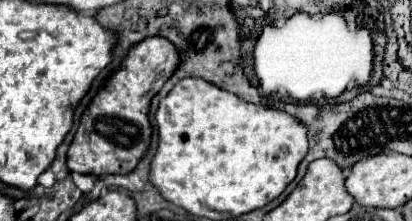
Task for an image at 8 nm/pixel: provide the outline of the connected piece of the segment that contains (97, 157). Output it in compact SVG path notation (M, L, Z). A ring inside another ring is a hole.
M160 36L136 44L122 68L106 82L106 88L90 102L68 150L68 168L80 174L128 174L150 148L152 124L148 118L150 100L180 64L176 46Z

